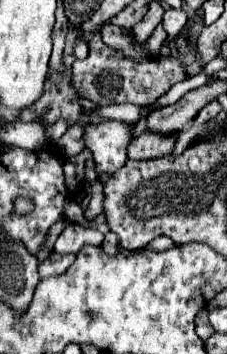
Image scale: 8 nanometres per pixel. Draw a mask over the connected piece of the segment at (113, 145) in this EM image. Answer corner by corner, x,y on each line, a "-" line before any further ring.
121,121
85,123
85,147
93,153
97,177
115,173
127,161
127,145
131,141
133,127

